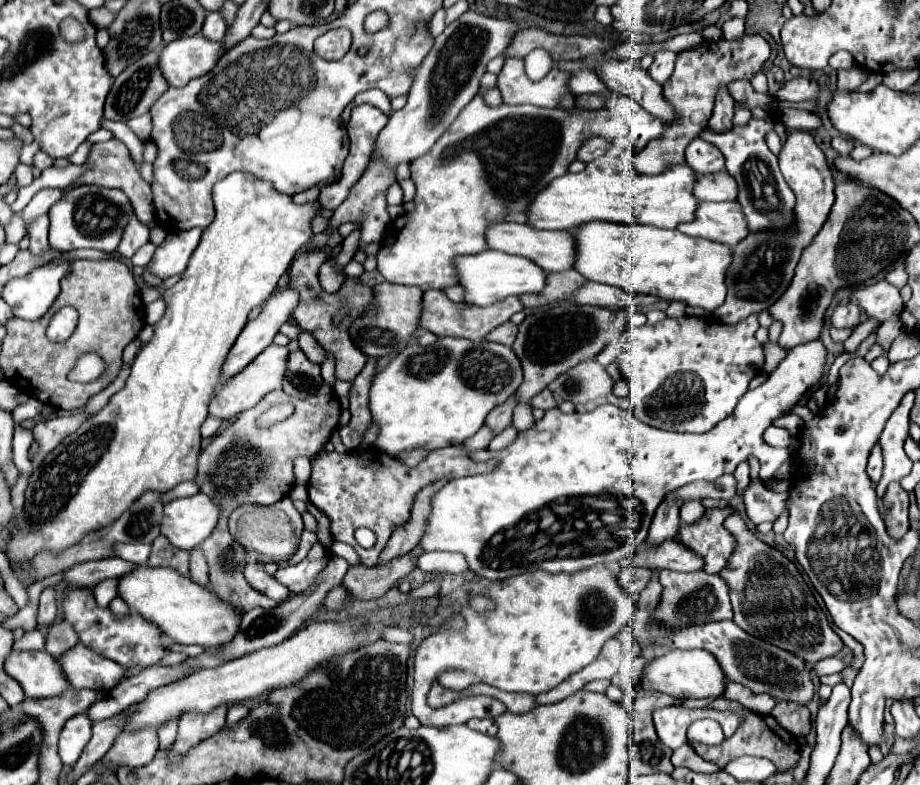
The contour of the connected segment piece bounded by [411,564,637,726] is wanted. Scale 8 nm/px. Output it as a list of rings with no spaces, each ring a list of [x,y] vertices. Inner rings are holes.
[[[597,564],[575,574],[549,574],[543,570],[525,572],[507,580],[491,582],[491,586],[483,592],[485,598],[495,602],[493,610],[477,612],[471,606],[461,606],[455,614],[465,618],[465,628],[437,628],[431,636],[427,636],[417,652],[415,652],[415,682],[413,682],[413,698],[411,698],[411,712],[421,724],[441,726],[441,718],[431,718],[431,708],[425,702],[425,696],[433,682],[447,686],[451,690],[463,690],[471,684],[485,682],[505,692],[527,692],[527,694],[541,694],[555,688],[573,672],[589,666],[599,654],[603,644],[609,638],[615,638],[627,624],[633,622],[637,614],[637,604],[619,584],[617,574],[613,574],[607,566]],[[451,668],[475,668],[477,674],[443,674]]]

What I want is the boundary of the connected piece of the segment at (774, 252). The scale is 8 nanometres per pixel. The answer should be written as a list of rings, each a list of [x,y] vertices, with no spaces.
[[[789,130],[787,132],[787,144],[779,152],[779,168],[781,174],[785,174],[785,182],[793,190],[797,202],[795,202],[795,220],[791,226],[779,230],[761,230],[761,232],[749,232],[747,238],[743,238],[737,246],[733,246],[733,260],[725,274],[725,286],[727,286],[727,298],[725,304],[715,310],[715,318],[725,324],[737,324],[745,320],[751,314],[759,314],[767,310],[773,302],[781,298],[781,294],[787,290],[787,286],[793,280],[795,266],[799,262],[801,252],[809,246],[813,236],[821,230],[825,224],[829,210],[835,202],[833,196],[833,174],[831,168],[815,144],[813,136],[805,130]]]

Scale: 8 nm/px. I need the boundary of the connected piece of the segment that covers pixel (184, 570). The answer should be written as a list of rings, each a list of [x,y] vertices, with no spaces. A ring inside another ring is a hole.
[[[163,534],[155,538],[151,544],[151,556],[147,560],[149,566],[169,566],[179,570],[179,574],[189,574],[189,552],[175,548]]]

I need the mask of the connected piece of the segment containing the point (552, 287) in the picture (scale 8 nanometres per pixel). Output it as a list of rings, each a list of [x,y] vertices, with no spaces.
[[[573,268],[563,272],[551,272],[547,274],[547,284],[539,294],[523,294],[519,296],[519,300],[523,302],[523,306],[545,306],[569,298],[569,294],[573,294],[573,290],[585,282],[587,280]]]

